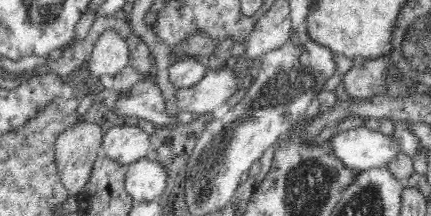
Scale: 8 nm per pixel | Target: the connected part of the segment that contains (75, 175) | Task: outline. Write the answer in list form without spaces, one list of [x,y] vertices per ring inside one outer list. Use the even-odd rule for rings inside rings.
[[[79,120],[56,139],[55,160],[61,182],[70,195],[82,193],[94,160],[102,154],[103,132],[94,123]]]

